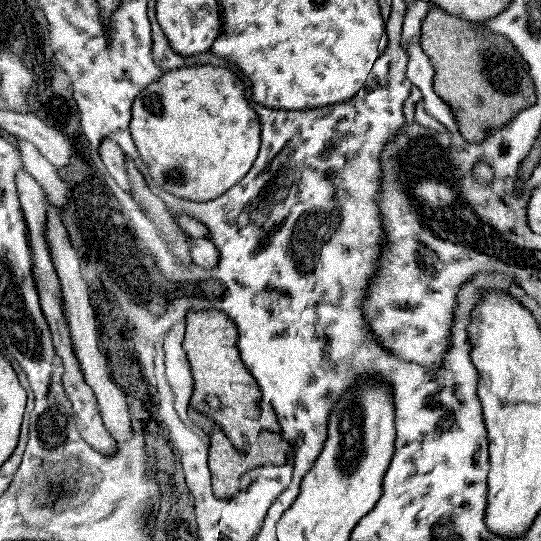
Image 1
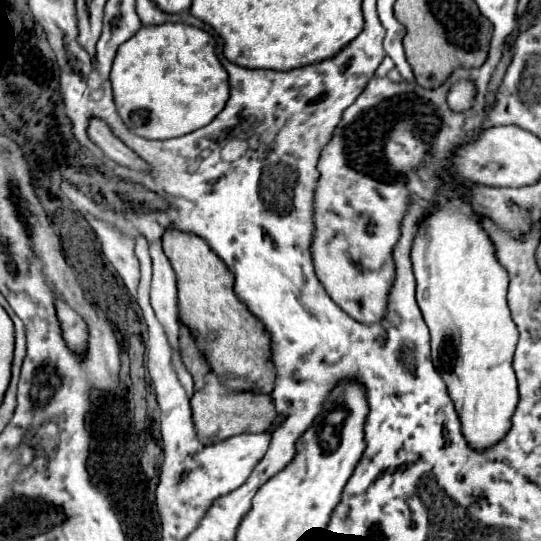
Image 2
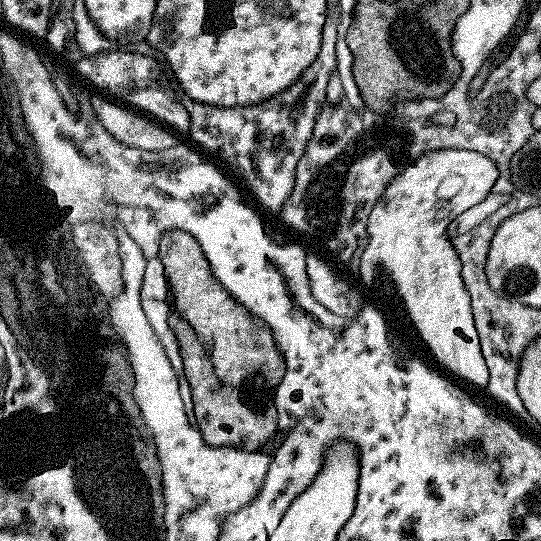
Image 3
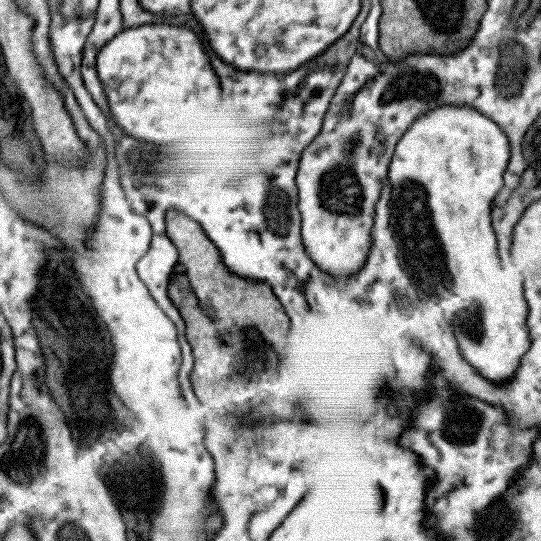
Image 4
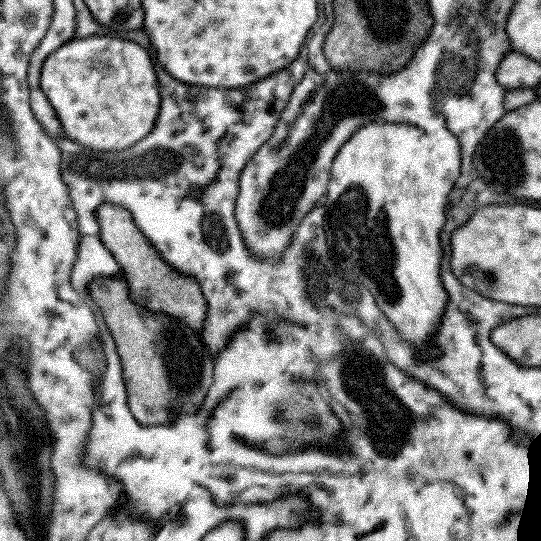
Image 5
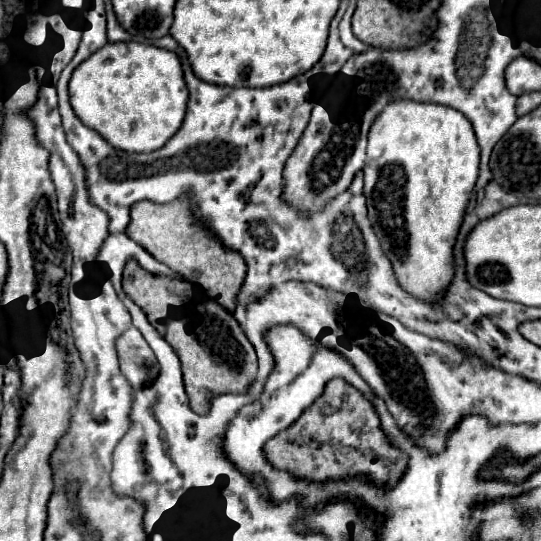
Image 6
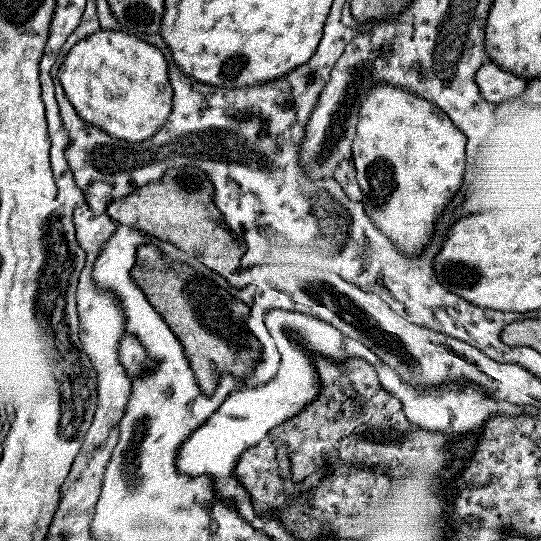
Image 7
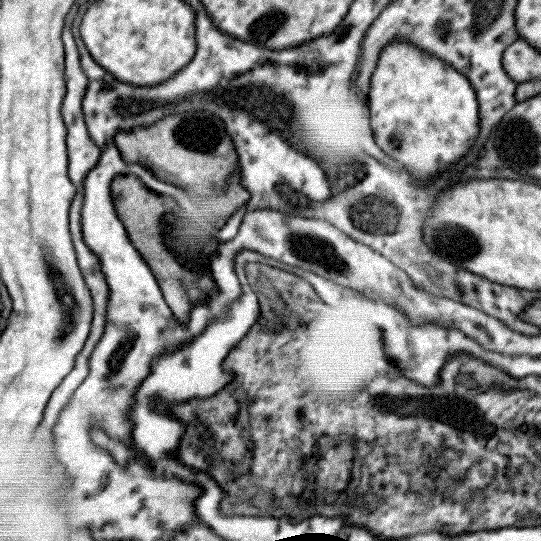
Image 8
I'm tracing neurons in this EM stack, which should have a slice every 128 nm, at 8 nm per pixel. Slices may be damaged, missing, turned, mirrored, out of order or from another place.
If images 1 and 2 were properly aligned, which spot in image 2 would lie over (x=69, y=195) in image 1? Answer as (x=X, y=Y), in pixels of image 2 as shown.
(x=40, y=150)

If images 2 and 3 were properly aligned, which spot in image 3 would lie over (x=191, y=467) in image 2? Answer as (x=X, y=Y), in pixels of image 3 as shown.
(x=208, y=492)

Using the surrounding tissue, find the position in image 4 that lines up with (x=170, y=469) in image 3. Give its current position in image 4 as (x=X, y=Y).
(x=187, y=441)

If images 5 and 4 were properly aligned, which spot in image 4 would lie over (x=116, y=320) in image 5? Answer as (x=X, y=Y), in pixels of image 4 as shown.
(x=181, y=307)

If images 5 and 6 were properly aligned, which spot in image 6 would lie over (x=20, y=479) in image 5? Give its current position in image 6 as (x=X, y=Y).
(x=78, y=491)

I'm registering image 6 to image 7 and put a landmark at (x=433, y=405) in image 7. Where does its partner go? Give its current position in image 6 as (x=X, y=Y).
(x=426, y=401)

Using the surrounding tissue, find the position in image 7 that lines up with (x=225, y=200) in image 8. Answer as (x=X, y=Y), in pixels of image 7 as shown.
(x=222, y=241)

